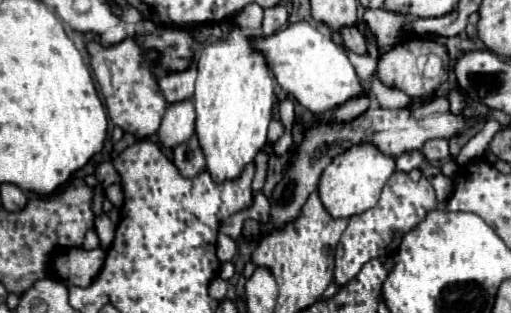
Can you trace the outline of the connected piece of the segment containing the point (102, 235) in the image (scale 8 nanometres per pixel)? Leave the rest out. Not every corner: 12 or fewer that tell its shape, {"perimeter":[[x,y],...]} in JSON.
{"perimeter":[[104,213],[96,215],[94,231],[102,249],[110,247],[116,225]]}

